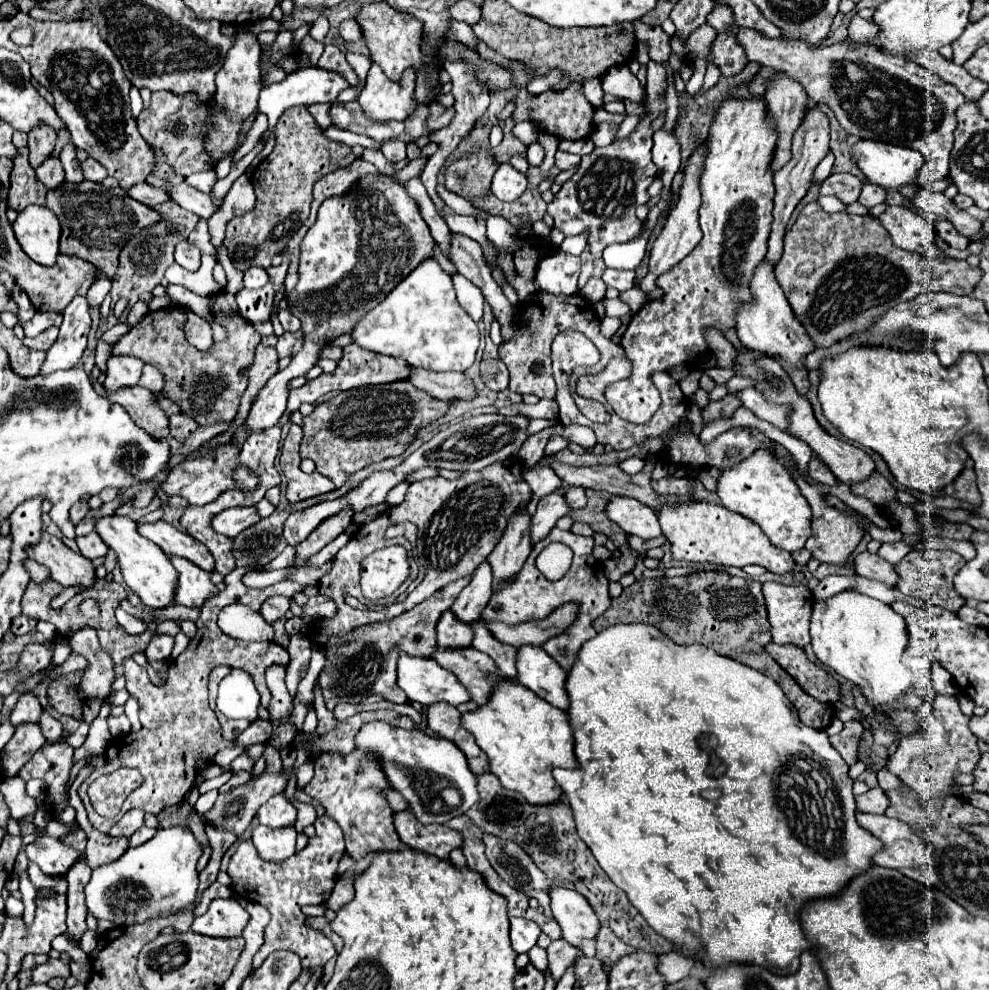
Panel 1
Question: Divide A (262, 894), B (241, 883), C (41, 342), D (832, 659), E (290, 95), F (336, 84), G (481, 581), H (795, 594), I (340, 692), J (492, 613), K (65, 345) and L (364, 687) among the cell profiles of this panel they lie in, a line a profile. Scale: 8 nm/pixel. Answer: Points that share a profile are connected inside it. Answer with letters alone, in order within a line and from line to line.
A B
C
D
E F
G
H
I L
J
K

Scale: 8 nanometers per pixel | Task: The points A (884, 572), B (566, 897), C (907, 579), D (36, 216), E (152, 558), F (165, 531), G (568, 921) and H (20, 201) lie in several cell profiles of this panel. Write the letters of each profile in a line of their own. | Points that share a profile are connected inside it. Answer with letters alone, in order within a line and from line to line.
A
B G
C
D
E
F
H

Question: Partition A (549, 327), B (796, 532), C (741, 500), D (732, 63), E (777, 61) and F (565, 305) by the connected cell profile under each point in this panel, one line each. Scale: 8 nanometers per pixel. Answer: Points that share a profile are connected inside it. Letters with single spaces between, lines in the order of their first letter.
A F
B C
D
E

